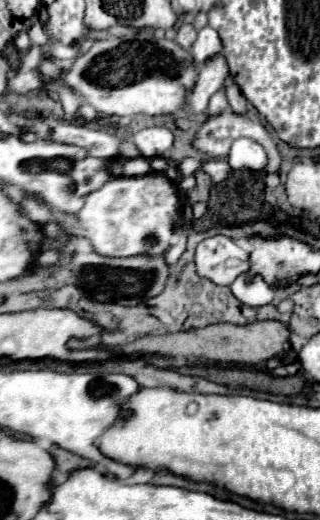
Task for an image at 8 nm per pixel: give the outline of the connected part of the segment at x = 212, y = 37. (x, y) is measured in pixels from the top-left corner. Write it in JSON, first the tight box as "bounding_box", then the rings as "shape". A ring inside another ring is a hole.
{"bounding_box":[191,27,223,65],"shape":[[[203,27],[191,47],[191,55],[193,55],[193,65],[203,65],[209,59],[213,59],[215,55],[223,53],[223,41],[219,37],[219,33],[213,27]]]}

